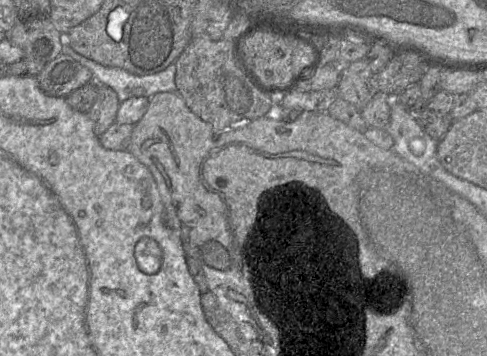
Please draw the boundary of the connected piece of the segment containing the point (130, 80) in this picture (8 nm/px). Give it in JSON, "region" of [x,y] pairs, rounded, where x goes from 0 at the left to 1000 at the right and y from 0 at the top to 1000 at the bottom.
{"region":[[[131,124],[129,146],[179,188],[191,208],[191,222],[203,239],[232,250],[253,287],[271,272],[308,275],[326,258],[361,258],[359,177],[337,197],[308,211],[277,211],[255,194],[222,188],[185,169]]]}

